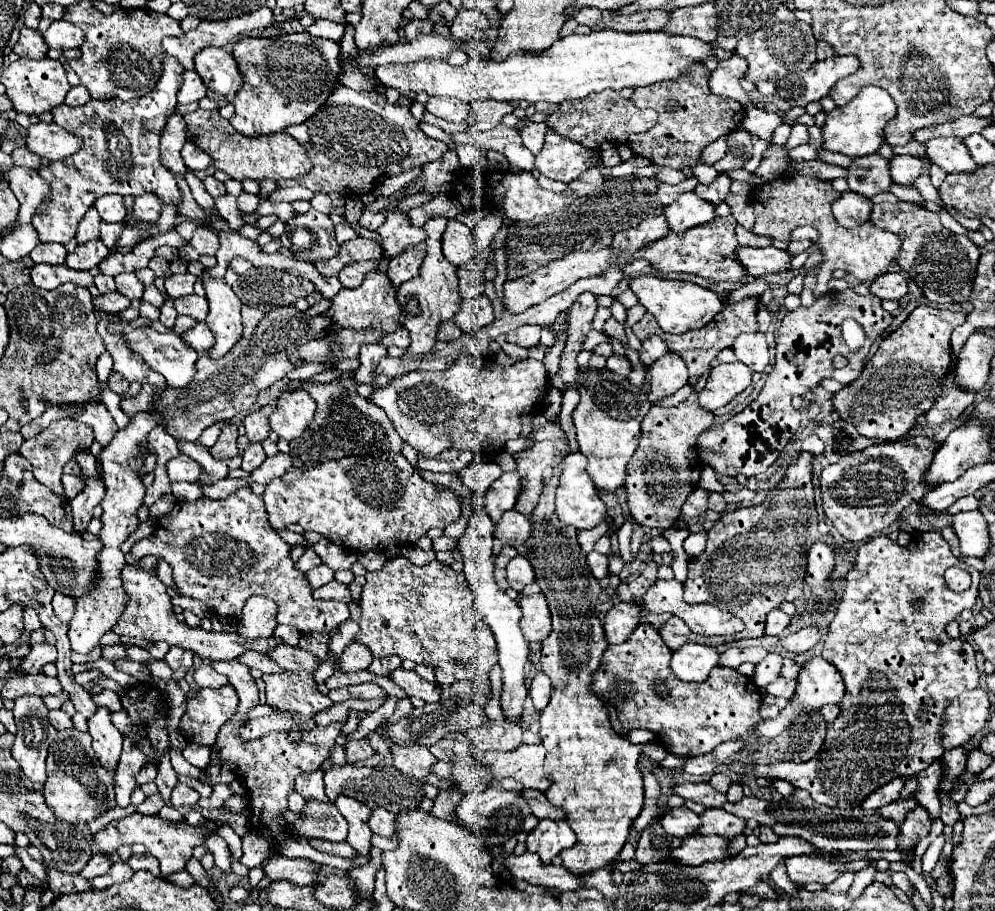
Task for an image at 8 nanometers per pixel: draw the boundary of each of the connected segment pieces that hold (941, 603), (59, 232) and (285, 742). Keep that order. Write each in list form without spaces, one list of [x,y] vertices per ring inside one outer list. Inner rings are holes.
[[[935,530],[919,534],[907,546],[899,546],[887,536],[877,536],[859,546],[855,566],[847,574],[843,598],[829,624],[821,654],[843,676],[847,692],[841,702],[841,714],[827,726],[825,742],[815,758],[803,764],[779,762],[775,766],[750,766],[755,776],[787,780],[795,788],[807,790],[811,798],[823,806],[857,808],[867,794],[875,792],[889,780],[901,774],[921,772],[933,760],[941,760],[945,748],[941,748],[939,736],[945,704],[949,704],[953,696],[979,686],[973,646],[953,640],[945,632],[945,626],[955,620],[961,610],[975,606],[979,572],[975,568],[967,568],[973,582],[963,594],[955,594],[943,580],[945,570],[951,566],[961,566],[961,562],[951,554],[945,538]]]
[[[163,56],[163,70],[157,86],[137,100],[89,100],[85,106],[71,108],[61,104],[53,108],[53,118],[67,132],[83,138],[83,148],[65,160],[51,162],[49,168],[39,168],[39,174],[49,182],[51,192],[41,202],[33,216],[33,226],[41,242],[67,244],[75,238],[77,224],[89,206],[105,194],[141,196],[145,192],[157,194],[163,202],[181,202],[179,188],[173,174],[161,164],[159,138],[167,118],[175,112],[177,92],[181,88],[181,68],[171,56]]]
[[[211,662],[211,666],[219,672],[225,674],[229,678],[229,684],[235,688],[237,696],[239,696],[239,706],[237,706],[237,714],[233,716],[233,720],[229,720],[223,730],[219,732],[217,738],[217,754],[221,764],[229,762],[235,766],[235,772],[239,776],[239,780],[243,782],[243,786],[249,792],[249,824],[251,828],[265,836],[265,840],[273,846],[281,846],[287,842],[289,838],[289,824],[285,820],[285,812],[289,810],[287,806],[287,796],[295,790],[295,778],[301,772],[313,772],[313,770],[321,770],[323,762],[329,758],[337,736],[341,734],[345,724],[329,724],[325,728],[313,728],[313,732],[299,732],[299,740],[293,742],[289,738],[289,732],[281,730],[281,732],[269,732],[263,738],[257,740],[243,740],[239,738],[239,730],[247,724],[245,714],[251,712],[257,704],[259,704],[259,690],[257,684],[251,676],[251,668],[239,662]]]

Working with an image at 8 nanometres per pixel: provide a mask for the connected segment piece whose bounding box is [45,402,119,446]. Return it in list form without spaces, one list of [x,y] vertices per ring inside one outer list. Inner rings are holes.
[[[89,402],[89,404],[45,404],[45,408],[77,408],[75,420],[89,424],[95,430],[95,440],[107,446],[115,432],[119,430],[117,424],[113,422],[111,414],[107,412],[105,404],[99,402]]]

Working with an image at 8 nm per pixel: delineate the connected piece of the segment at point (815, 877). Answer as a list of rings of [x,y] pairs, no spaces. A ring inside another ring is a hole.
[[[791,856],[785,860],[787,866],[787,874],[791,878],[791,882],[795,882],[797,886],[801,884],[809,884],[809,882],[819,882],[819,884],[831,884],[837,874],[843,868],[843,864],[833,864],[833,862],[821,862],[821,860],[813,860],[809,856]]]

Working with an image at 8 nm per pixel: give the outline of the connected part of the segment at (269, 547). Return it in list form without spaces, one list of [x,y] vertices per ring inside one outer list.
[[[241,488],[223,500],[209,500],[203,496],[195,502],[177,502],[173,510],[159,520],[157,530],[131,548],[131,556],[135,560],[147,554],[161,556],[165,562],[169,562],[179,594],[205,602],[207,608],[219,618],[239,620],[245,600],[253,594],[275,600],[275,604],[279,606],[277,622],[287,624],[301,634],[331,632],[335,626],[349,618],[347,604],[313,598],[313,588],[309,588],[309,580],[305,580],[305,574],[297,570],[297,562],[291,560],[291,546],[283,542],[283,538],[271,528],[261,496],[251,494],[249,488]]]

